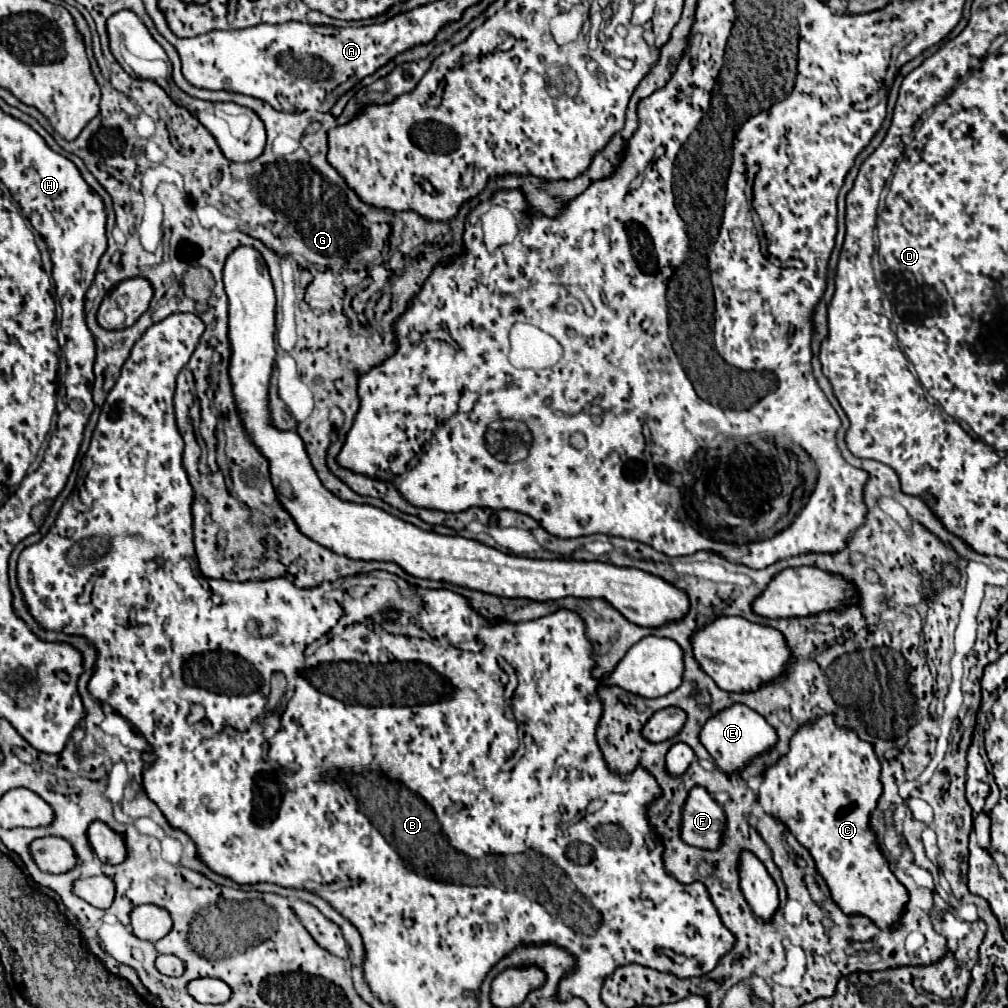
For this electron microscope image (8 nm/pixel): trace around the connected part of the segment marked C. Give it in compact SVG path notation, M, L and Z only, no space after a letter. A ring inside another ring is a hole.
M822 716L804 724L804 728L792 736L788 752L780 756L774 766L764 770L764 780L758 790L758 806L768 816L780 820L780 824L784 824L788 832L808 848L816 862L816 870L828 884L832 900L844 914L868 916L878 928L896 928L908 904L908 890L890 870L890 862L882 854L876 832L870 826L870 814L876 810L878 798L882 796L880 772L882 766L872 744L860 740L856 732L840 728L836 716Z

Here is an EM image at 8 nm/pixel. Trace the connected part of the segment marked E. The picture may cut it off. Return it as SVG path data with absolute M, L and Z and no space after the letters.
M732 704L728 708L716 712L716 716L710 716L706 720L706 724L700 730L700 742L710 752L716 766L730 774L730 772L742 770L754 756L758 756L760 752L766 752L770 746L774 746L776 730L752 708L748 708L744 704Z

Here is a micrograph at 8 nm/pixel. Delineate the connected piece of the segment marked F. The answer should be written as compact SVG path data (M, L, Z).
M700 786L692 788L684 806L682 806L682 824L680 838L698 848L714 850L720 846L724 832L724 810L716 800Z

